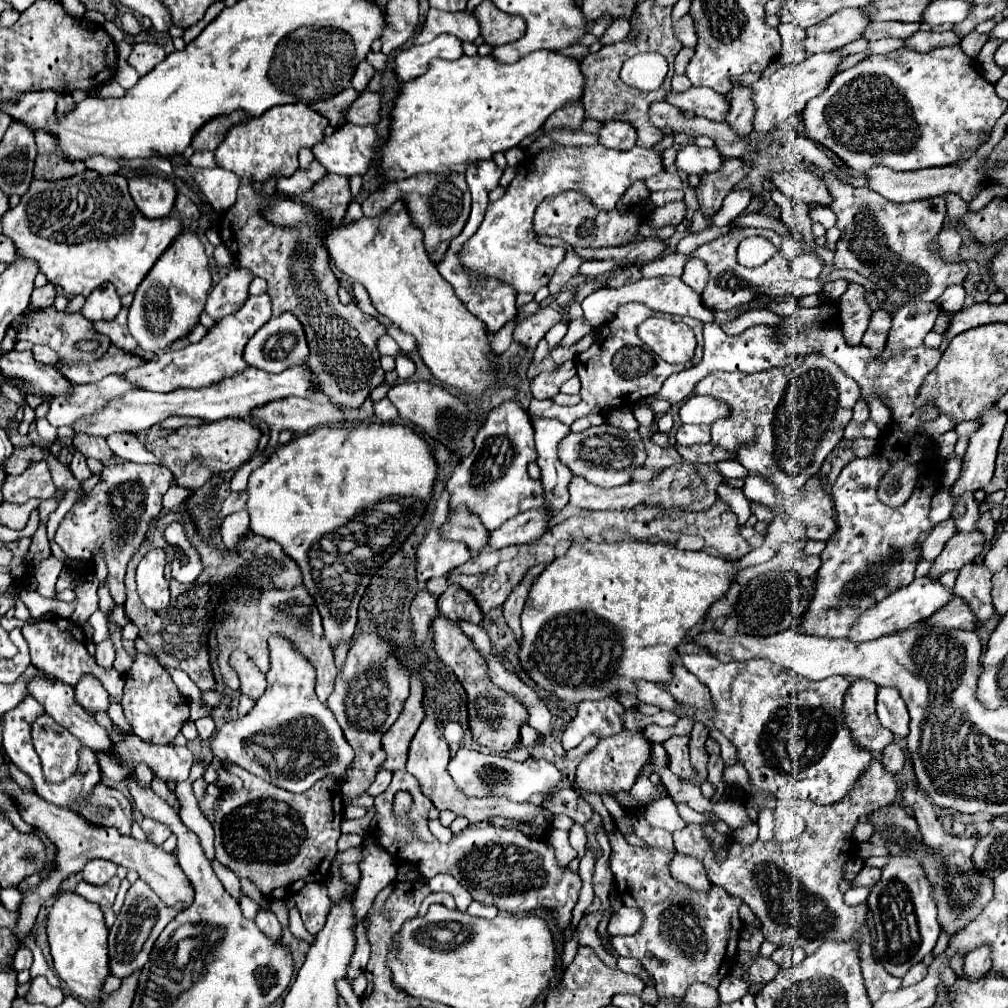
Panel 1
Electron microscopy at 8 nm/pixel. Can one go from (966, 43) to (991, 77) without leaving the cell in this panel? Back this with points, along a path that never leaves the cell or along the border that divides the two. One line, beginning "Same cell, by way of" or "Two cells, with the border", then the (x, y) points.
Two cells, with the border (975, 58), (975, 56), (977, 56), (977, 54), (982, 50), (982, 47), (986, 44), (986, 41), (988, 41), (989, 38)

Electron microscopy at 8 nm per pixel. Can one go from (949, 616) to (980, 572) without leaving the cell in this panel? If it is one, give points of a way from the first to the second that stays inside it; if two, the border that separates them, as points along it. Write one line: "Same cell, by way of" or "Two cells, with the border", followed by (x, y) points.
Two cells, with the border (954, 595), (960, 597), (960, 599), (963, 599), (969, 605), (969, 608), (975, 613), (977, 628)

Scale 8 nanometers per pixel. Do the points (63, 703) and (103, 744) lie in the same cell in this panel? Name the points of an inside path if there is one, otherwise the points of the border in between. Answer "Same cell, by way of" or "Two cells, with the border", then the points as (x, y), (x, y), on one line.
Same cell, by way of (81, 724)

